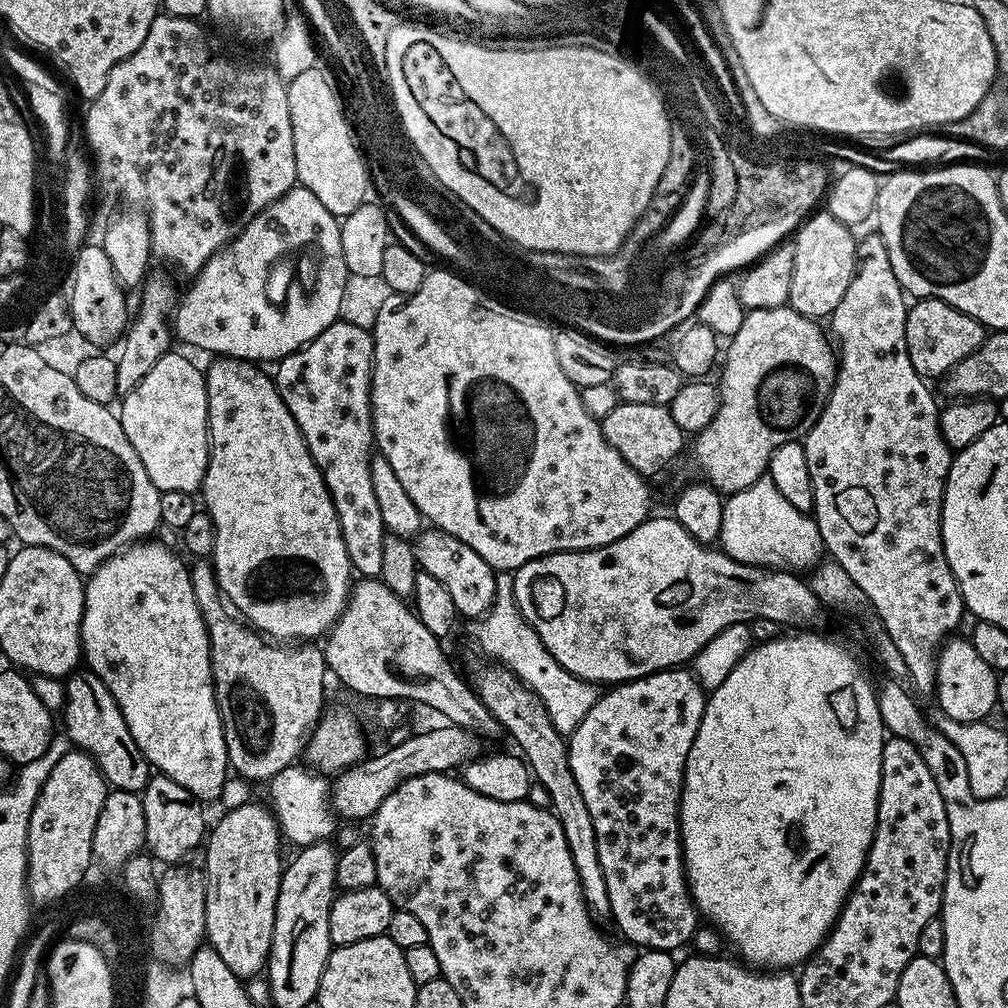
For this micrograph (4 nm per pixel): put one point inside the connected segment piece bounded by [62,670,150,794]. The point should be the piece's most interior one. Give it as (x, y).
(93, 723)

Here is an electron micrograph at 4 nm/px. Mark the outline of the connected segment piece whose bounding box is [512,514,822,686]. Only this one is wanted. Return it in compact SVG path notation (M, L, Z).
M671 515L656 516L643 520L643 522L630 534L618 538L601 548L588 548L585 552L555 552L549 556L543 556L537 560L526 562L523 566L515 569L512 581L514 582L514 594L516 605L522 610L529 626L542 638L546 650L566 669L583 680L589 680L597 686L615 686L626 684L629 680L637 680L643 676L649 676L655 672L663 672L665 668L675 668L687 665L696 659L697 654L726 626L751 622L753 619L769 619L775 624L787 626L808 626L811 620L816 620L822 613L820 599L812 593L811 583L807 579L799 580L797 573L792 570L779 568L762 568L758 564L743 564L734 558L730 558L723 550L716 546L700 544L680 525L679 521Z

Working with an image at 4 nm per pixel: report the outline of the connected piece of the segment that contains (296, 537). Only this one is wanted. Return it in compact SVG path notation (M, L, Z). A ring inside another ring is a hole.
M216 358L213 361L213 364L206 368L210 451L202 485L202 504L214 522L214 550L210 557L210 563L216 571L216 581L225 601L251 627L265 637L271 638L276 642L315 641L317 639L315 636L321 635L320 637L323 637L332 631L336 621L344 613L344 607L348 604L348 594L354 583L352 563L346 554L346 542L342 538L342 526L338 522L338 514L334 510L334 502L330 498L326 482L322 478L322 474L302 438L302 430L298 430L298 422L294 422L290 410L286 410L286 402L282 402L282 398L278 394L275 379L269 373L267 376L260 369L263 367L257 366L251 360Z

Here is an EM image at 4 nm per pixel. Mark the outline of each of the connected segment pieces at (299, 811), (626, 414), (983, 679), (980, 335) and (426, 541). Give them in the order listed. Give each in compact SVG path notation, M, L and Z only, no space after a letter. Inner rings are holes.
M293 766L274 774L267 781L268 800L285 841L295 846L318 844L329 839L328 835L338 825L330 807L330 784L321 773L307 767Z
M617 403L604 419L600 420L600 429L610 446L626 458L628 465L639 476L653 478L684 448L686 433L679 428L672 417L672 409L668 406L653 404Z
M949 638L944 641L940 655L936 658L936 690L935 699L940 699L939 711L958 722L974 722L991 717L996 702L996 681L998 673L986 662L982 662L978 650L974 650L971 639L956 640Z
M920 298L908 309L906 350L910 354L910 362L914 362L914 370L918 370L922 377L947 376L955 364L962 362L962 358L974 354L974 350L982 346L985 335L986 329L983 324L970 318L970 314L962 314L962 310L941 300Z
M439 530L428 531L432 532L421 531L414 540L419 571L431 574L433 578L438 578L438 582L442 582L442 586L446 586L461 617L483 617L496 596L496 572L486 562L486 558L482 558L482 554L466 546L466 542L454 538L454 534Z

